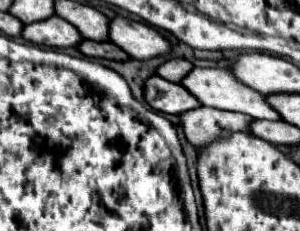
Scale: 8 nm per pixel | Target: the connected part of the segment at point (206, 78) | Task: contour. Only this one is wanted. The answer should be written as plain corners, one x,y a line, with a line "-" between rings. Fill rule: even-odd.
195,67
195,71
191,71
191,75
187,75
181,85
191,91
203,105
207,107
215,107
215,109
225,109
225,111
239,111
245,115
251,115
255,119
269,119
269,121
277,121
281,119
281,115
269,105
267,95
247,87
245,83
241,83
235,73
229,67
215,67
215,69
201,69

